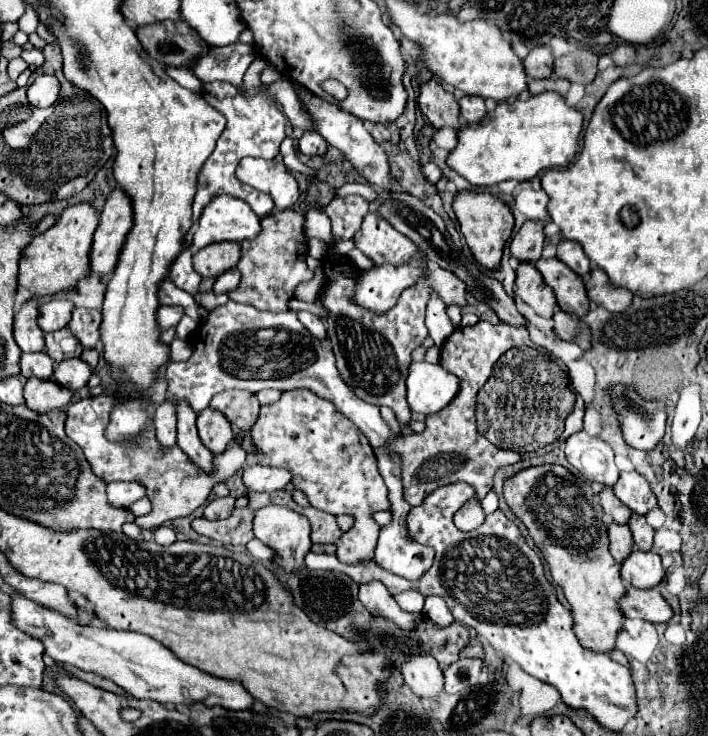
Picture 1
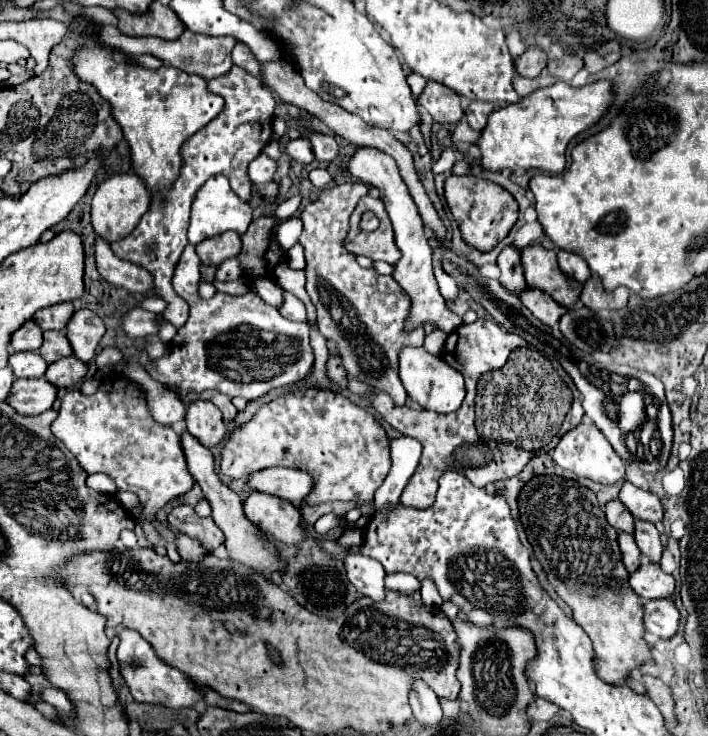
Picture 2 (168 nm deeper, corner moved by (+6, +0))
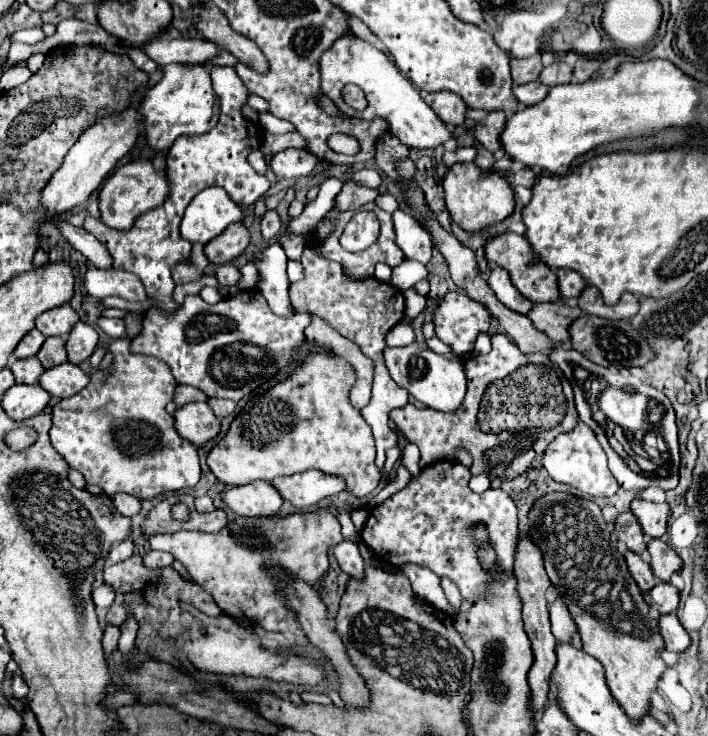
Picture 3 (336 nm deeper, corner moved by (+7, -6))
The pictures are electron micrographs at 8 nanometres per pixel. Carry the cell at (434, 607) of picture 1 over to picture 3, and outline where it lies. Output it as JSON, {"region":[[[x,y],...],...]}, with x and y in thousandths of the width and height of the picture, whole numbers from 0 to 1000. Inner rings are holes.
{"region":[[[573,768],[568,776],[579,787],[582,800],[585,800],[585,806],[593,814],[605,817],[607,822],[613,822],[613,825],[619,825],[624,830],[638,833],[638,827],[636,827],[636,822],[633,822],[633,817],[627,811],[627,803],[621,798],[621,787],[619,787],[616,779],[610,779],[602,770],[590,770],[590,768]]]}

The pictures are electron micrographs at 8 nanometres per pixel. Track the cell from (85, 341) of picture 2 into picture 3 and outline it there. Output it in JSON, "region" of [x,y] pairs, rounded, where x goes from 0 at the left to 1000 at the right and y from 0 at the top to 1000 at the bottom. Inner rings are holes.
{"region":[[[110,436],[110,439],[102,444],[102,450],[99,450],[96,461],[93,461],[96,490],[105,493],[105,496],[119,493],[119,490],[130,482],[136,466],[138,466],[138,452],[136,452],[124,439]]]}

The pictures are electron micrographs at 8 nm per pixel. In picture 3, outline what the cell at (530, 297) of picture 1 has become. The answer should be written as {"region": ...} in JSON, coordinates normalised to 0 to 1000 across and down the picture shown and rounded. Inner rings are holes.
{"region":[[[785,409],[785,412],[754,412],[751,423],[746,425],[746,433],[757,447],[771,452],[782,466],[788,463],[802,463],[802,442],[819,428],[816,414],[805,414],[799,409]]]}

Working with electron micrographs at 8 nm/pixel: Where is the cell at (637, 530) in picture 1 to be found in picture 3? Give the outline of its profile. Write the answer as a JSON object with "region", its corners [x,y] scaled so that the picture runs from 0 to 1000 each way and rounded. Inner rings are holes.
{"region":[[[918,732],[912,740],[918,751],[918,770],[932,789],[946,789],[946,781],[963,770],[963,760],[932,732]]]}

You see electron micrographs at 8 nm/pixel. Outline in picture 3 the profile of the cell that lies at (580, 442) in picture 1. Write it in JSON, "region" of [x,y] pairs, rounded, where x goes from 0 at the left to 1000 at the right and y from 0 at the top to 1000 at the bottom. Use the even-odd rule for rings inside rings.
{"region":[[[822,572],[814,577],[811,586],[788,591],[774,605],[771,615],[766,618],[766,632],[777,643],[780,651],[791,656],[802,656],[831,673],[864,675],[873,667],[873,654],[864,648],[859,637],[859,624],[850,605],[842,599],[842,591],[836,588],[836,583],[831,583],[831,577],[825,577]]]}

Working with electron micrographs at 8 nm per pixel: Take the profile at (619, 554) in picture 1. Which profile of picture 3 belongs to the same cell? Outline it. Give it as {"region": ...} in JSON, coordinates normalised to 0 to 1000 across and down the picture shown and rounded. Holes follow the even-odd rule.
{"region":[[[884,749],[881,757],[884,757],[884,765],[887,765],[890,781],[901,792],[901,798],[907,803],[921,800],[921,795],[927,795],[927,787],[924,787],[924,779],[921,779],[918,768],[912,765],[912,760],[907,754],[901,754],[901,751],[893,751],[893,749]]]}

